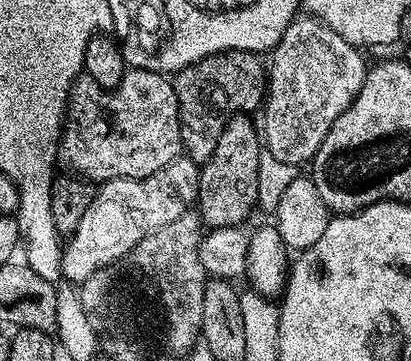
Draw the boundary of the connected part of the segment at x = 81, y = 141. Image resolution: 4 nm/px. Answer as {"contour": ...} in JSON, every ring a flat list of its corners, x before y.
{"contour":[[128,68,115,89,104,89,87,76,77,77,72,85,60,135,60,158,68,161,72,165,69,167,81,178,96,184,115,178,145,178,176,161,183,148,178,96,171,81,160,71]]}

